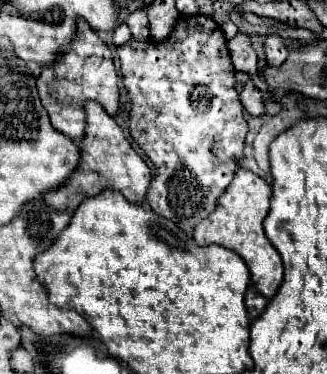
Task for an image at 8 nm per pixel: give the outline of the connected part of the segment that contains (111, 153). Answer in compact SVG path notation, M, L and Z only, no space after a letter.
M96 101L86 103L86 139L80 141L80 149L84 151L84 159L80 161L80 171L76 171L68 187L60 187L60 191L44 195L46 205L50 205L56 211L76 211L84 199L104 189L122 193L130 203L136 205L146 203L146 195L152 183L152 171L146 165L146 161L134 151L120 125Z

